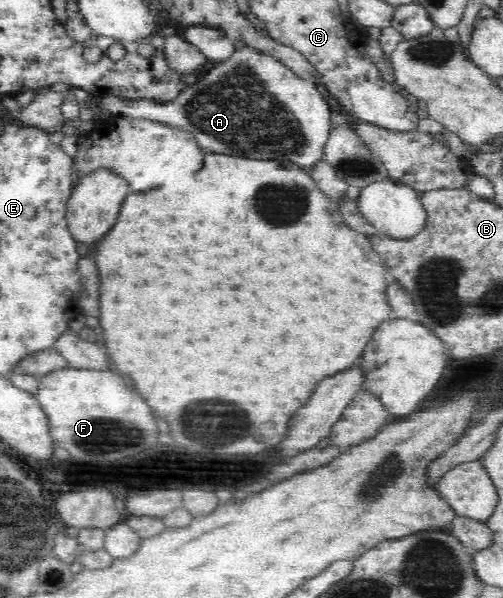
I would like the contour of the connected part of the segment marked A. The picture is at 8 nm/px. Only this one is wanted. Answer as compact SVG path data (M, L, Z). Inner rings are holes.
M239 47L234 54L211 67L204 78L183 89L173 101L158 104L153 100L124 100L114 95L93 95L93 106L111 112L112 116L141 118L161 122L170 129L180 129L191 134L196 144L210 153L242 156L256 160L291 162L310 173L314 164L324 162L324 148L334 130L330 106L316 89L314 82L301 79L291 68L275 58L266 56L253 48Z

